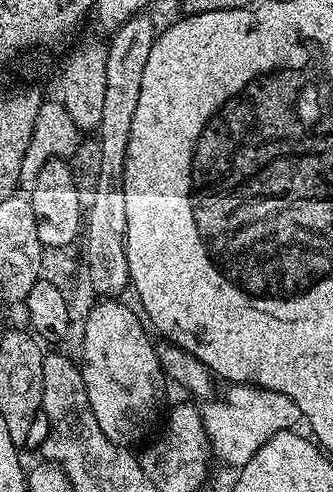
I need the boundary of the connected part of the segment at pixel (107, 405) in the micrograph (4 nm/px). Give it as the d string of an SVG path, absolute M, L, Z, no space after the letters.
M103 298L87 313L86 324L82 327L80 366L96 425L104 429L108 441L129 448L134 445L130 443L138 443L145 437L162 403L162 390L168 387L168 380L158 359L158 347L150 340L147 324L137 310L134 312L118 302L122 301Z

